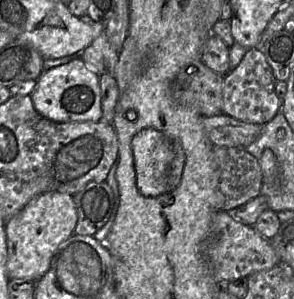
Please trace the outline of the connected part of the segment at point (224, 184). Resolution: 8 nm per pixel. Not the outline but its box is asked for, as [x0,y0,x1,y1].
[212,146,261,210]

